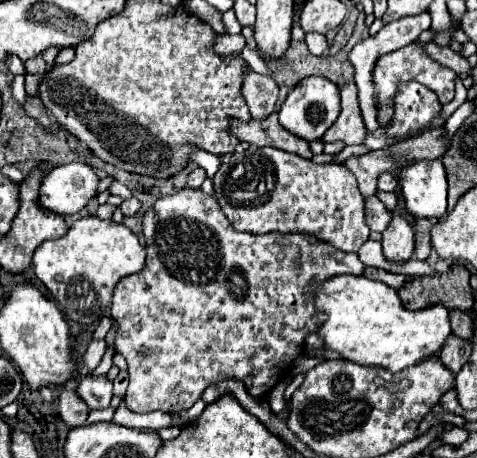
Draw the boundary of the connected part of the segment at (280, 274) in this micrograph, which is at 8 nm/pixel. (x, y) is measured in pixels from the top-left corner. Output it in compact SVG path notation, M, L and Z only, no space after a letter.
M184 188L172 196L162 196L146 214L144 214L144 236L146 236L146 268L138 274L126 276L124 280L120 280L120 284L114 290L114 298L112 298L112 318L118 324L116 330L116 352L120 352L126 362L128 362L128 374L130 374L130 386L124 394L124 404L126 408L130 408L132 412L182 412L192 408L194 402L200 400L202 392L210 386L210 384L218 384L222 380L240 380L244 382L246 390L250 396L254 398L266 398L270 394L270 390L284 380L284 376L288 376L292 362L304 352L304 340L310 332L316 332L316 324L320 324L320 316L316 316L316 304L312 304L312 300L308 300L308 296L304 296L304 292L308 292L308 288L312 288L310 284L316 284L316 280L328 280L328 276L340 276L340 274L352 274L352 276L362 276L364 272L364 264L358 260L356 254L346 254L346 252L338 252L336 248L332 248L330 244L324 242L316 242L312 236L300 236L300 234L250 234L250 232L238 232L232 228L232 224L228 222L228 218L224 216L220 204L216 202L216 198L204 194L202 190L192 190L192 188Z

